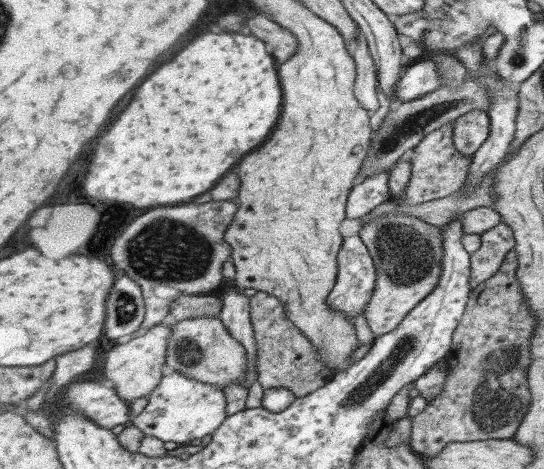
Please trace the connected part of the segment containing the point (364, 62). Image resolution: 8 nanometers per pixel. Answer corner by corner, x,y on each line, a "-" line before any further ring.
362,32
358,34
352,53
357,63
358,77
355,85
358,100
362,102
362,106
366,110
371,113
376,112
376,110
380,110
380,102
378,102
379,77
377,62
369,50
367,36

